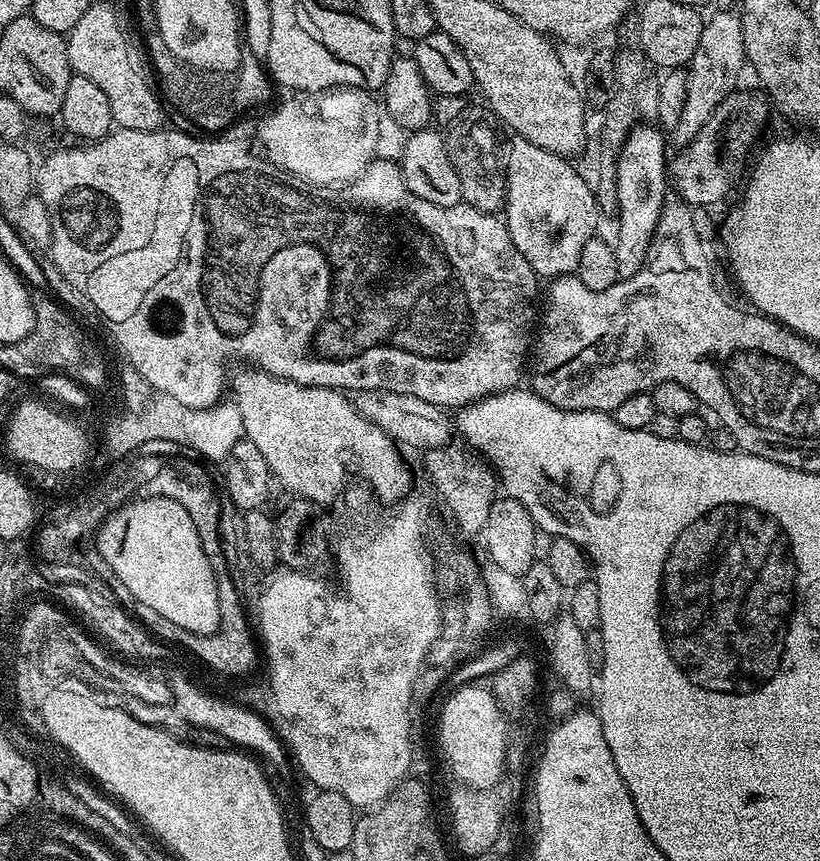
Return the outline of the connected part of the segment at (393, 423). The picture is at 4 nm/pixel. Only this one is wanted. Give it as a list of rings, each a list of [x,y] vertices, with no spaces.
[[[362,390],[355,393],[354,403],[360,416],[374,422],[397,445],[409,444],[412,448],[427,450],[442,448],[453,443],[454,420],[445,409],[434,406],[430,402],[422,402],[422,398],[414,398],[414,394],[394,394],[382,390]]]

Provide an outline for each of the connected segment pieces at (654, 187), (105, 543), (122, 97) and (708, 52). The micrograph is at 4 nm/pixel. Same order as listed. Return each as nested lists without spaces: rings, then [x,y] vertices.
[[[641,122],[633,128],[622,146],[620,156],[616,159],[616,175],[620,186],[620,233],[614,239],[618,274],[621,280],[630,278],[642,270],[648,247],[658,218],[664,212],[666,193],[669,191],[669,153],[664,153],[665,133],[655,123]]]
[[[153,496],[133,499],[105,517],[94,539],[95,551],[122,578],[127,595],[195,635],[215,634],[219,628],[218,582],[202,550],[194,521],[178,502]]]
[[[93,2],[86,14],[82,14],[78,26],[67,33],[66,39],[73,73],[82,78],[90,78],[90,82],[95,82],[105,92],[110,102],[112,123],[116,128],[159,132],[165,127],[165,105],[157,89],[153,85],[152,89],[147,78],[140,73],[140,68],[132,57],[132,48],[124,37],[124,28],[110,5]]]
[[[732,11],[716,12],[710,18],[708,16],[703,21],[698,48],[694,51],[692,60],[686,65],[688,81],[686,82],[685,105],[682,106],[682,116],[674,131],[678,145],[688,144],[698,134],[698,130],[709,121],[715,107],[727,95],[735,92],[741,83],[739,82],[740,71],[743,68],[746,68],[746,57],[739,15]]]

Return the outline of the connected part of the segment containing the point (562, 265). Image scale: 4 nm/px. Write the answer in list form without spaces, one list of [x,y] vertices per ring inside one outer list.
[[[513,135],[512,145],[508,148],[508,160],[503,165],[505,190],[502,216],[510,230],[510,238],[514,246],[518,246],[518,254],[530,262],[536,271],[537,277],[555,278],[575,273],[578,266],[578,254],[582,254],[582,246],[591,236],[597,235],[596,219],[602,216],[601,210],[596,205],[596,194],[583,181],[579,171],[571,168],[569,161],[563,156],[554,154],[542,146],[534,146],[526,138]]]

